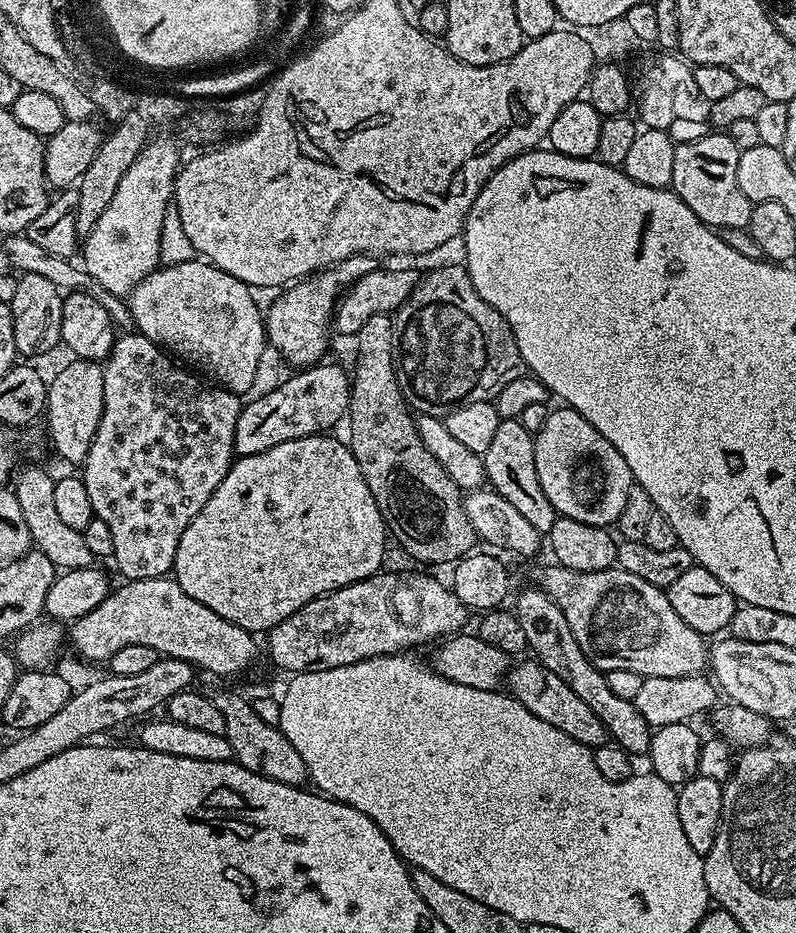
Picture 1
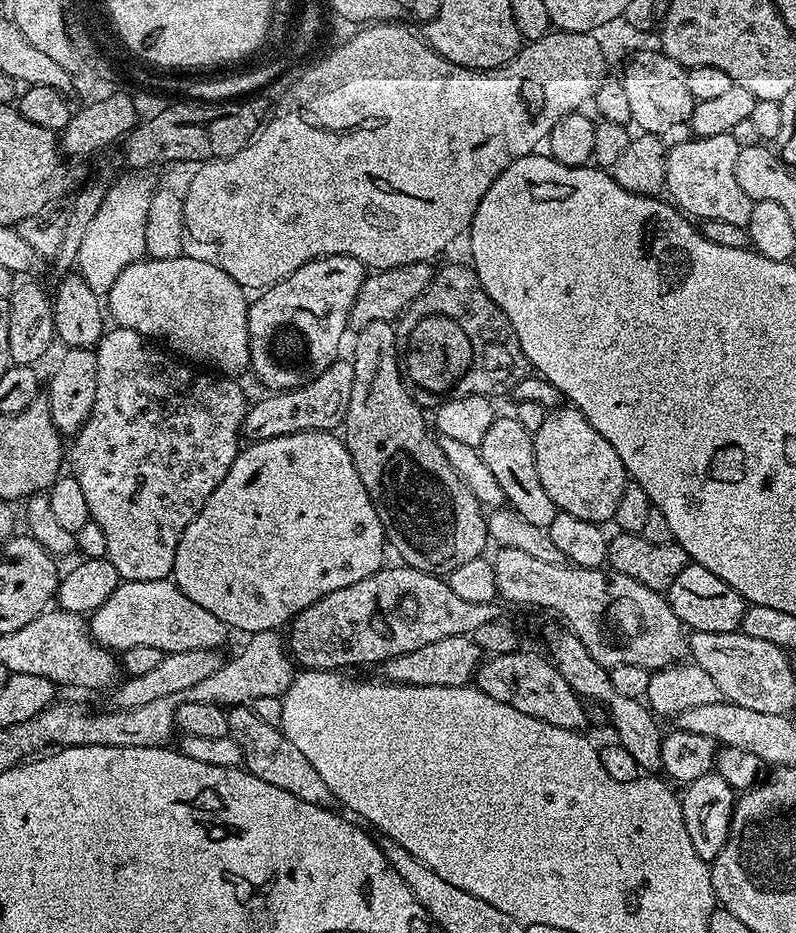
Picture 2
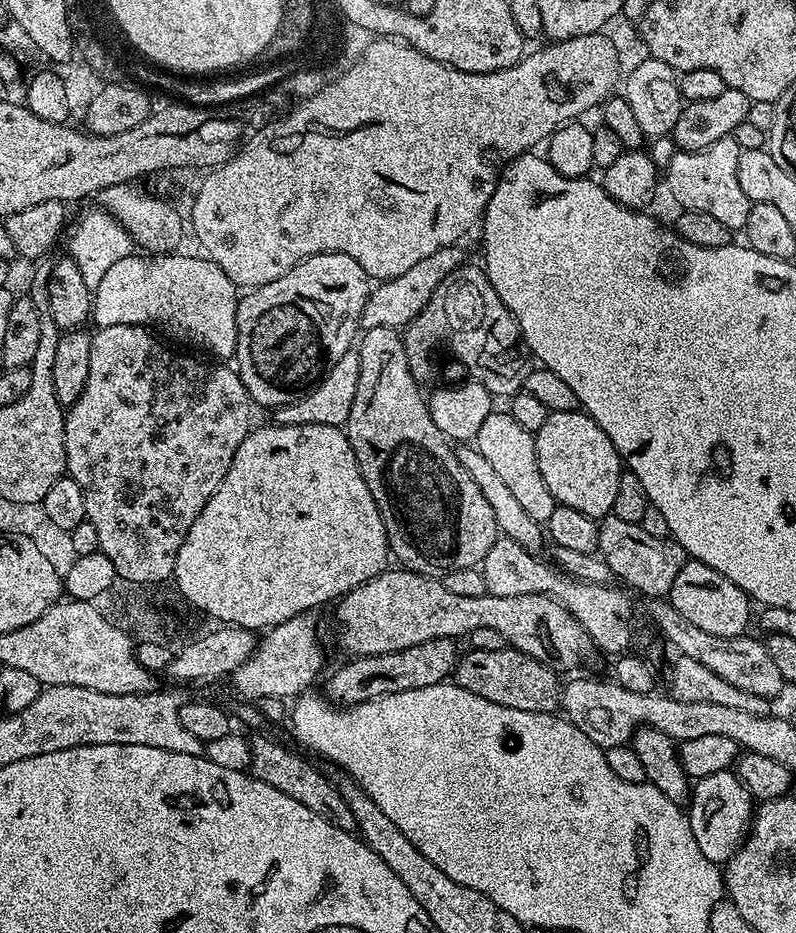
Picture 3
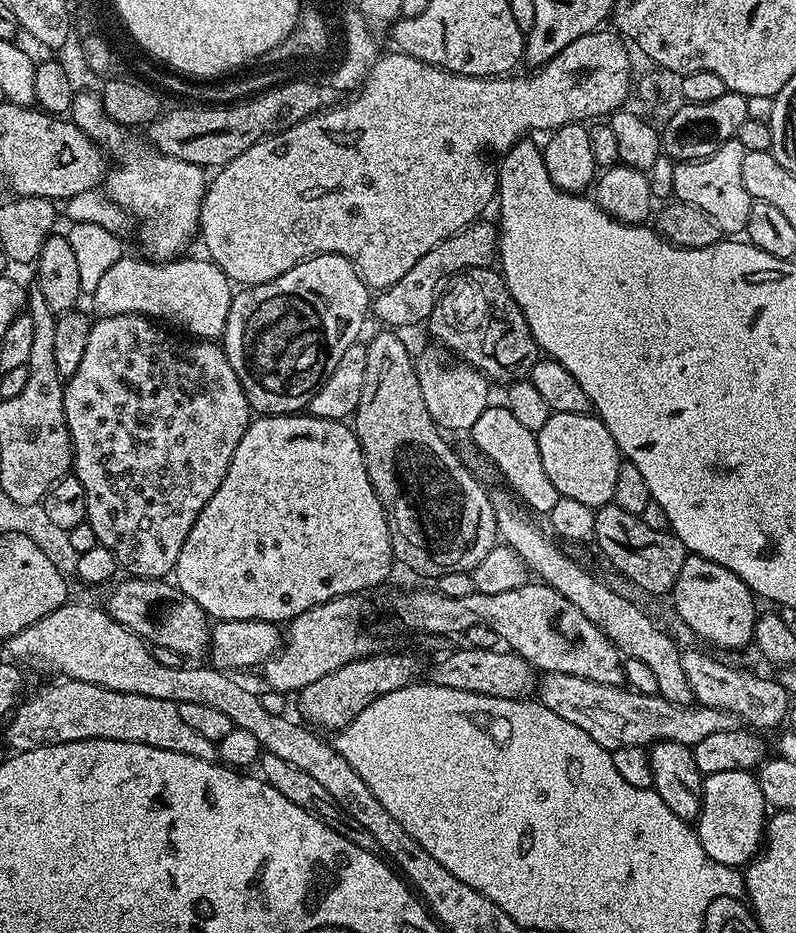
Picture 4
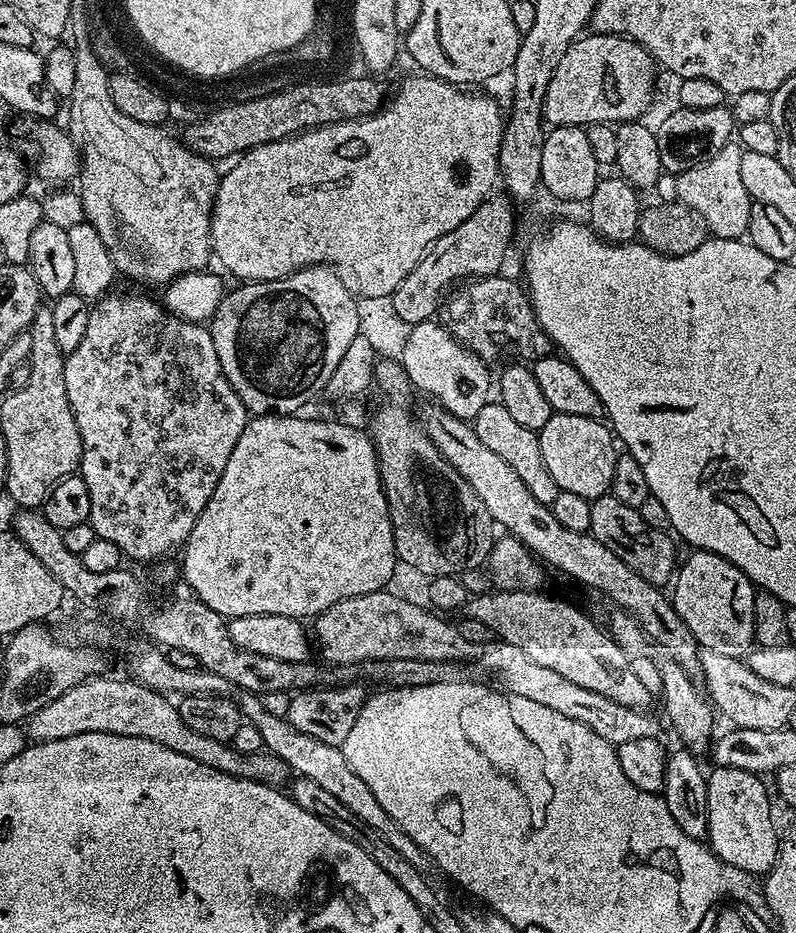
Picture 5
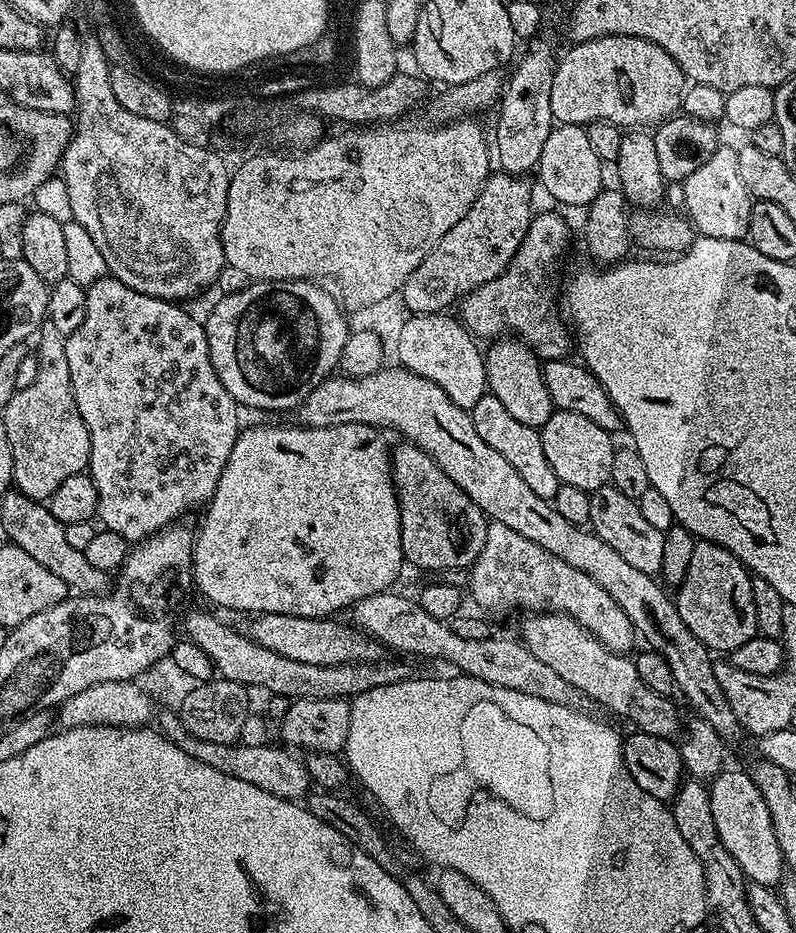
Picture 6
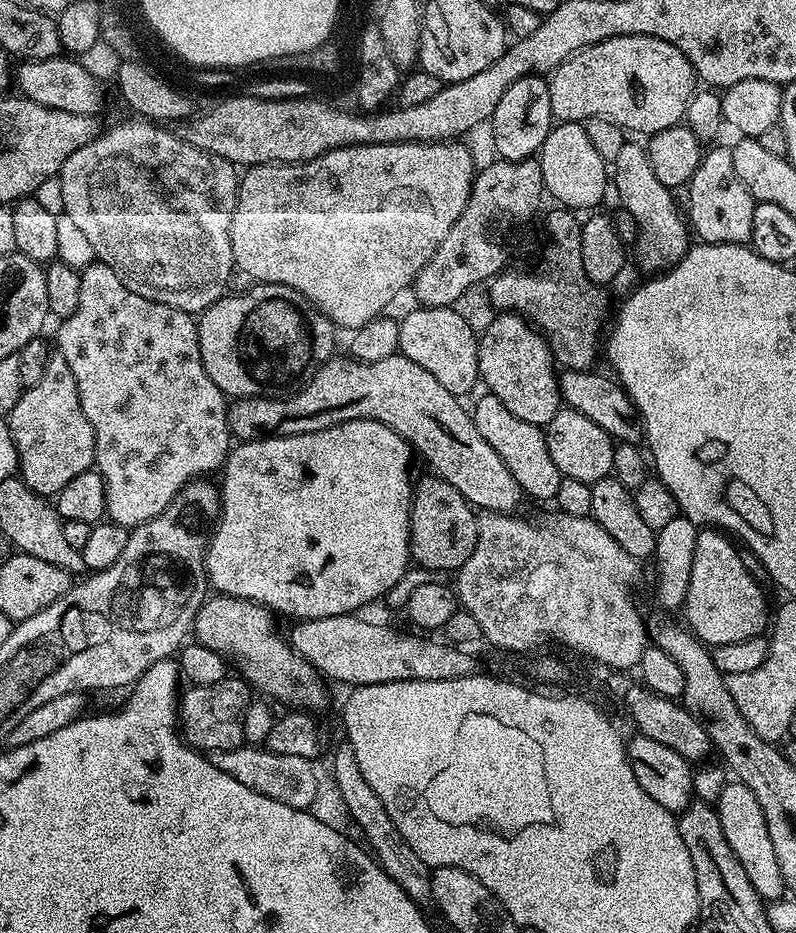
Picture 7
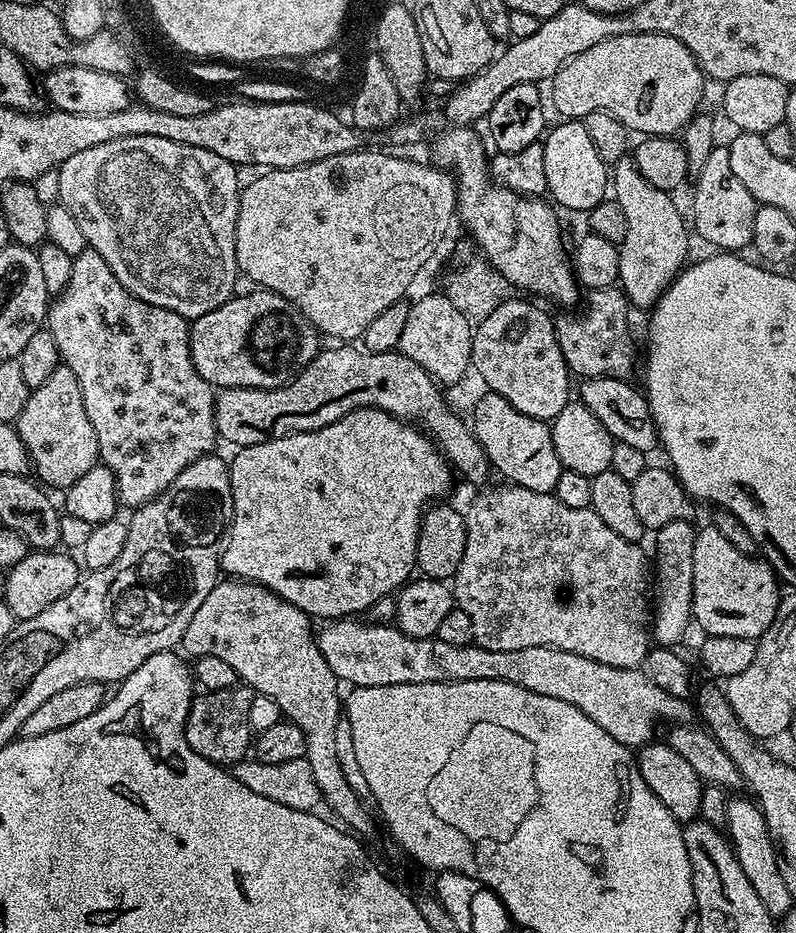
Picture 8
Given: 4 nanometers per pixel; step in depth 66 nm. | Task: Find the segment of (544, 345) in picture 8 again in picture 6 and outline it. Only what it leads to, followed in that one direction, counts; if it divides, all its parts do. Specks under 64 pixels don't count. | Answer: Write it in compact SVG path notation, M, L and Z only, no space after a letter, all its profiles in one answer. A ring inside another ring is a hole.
M500 338L492 349L487 349L484 365L488 379L487 391L513 418L523 422L525 426L540 429L553 414L550 390L546 390L542 361L523 340L519 338Z

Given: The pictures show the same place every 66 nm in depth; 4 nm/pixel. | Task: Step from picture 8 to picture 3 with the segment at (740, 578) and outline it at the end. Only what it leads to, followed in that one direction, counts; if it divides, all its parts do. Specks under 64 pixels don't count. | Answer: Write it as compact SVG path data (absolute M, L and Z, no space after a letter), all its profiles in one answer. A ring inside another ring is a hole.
M685 559L682 570L678 570L678 578L674 578L674 586L668 591L667 599L678 610L678 614L682 614L687 621L694 622L695 626L709 634L734 638L749 631L748 615L753 608L750 597L741 588L734 586L730 578L718 574L718 570L697 560Z

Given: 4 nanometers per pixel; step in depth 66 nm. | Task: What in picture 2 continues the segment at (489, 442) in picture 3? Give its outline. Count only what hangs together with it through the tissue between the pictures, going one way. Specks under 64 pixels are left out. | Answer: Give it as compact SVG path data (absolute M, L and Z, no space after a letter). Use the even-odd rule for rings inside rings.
M500 414L490 426L490 430L486 432L486 438L482 438L479 450L486 466L490 466L490 471L494 473L498 486L502 486L507 507L522 514L526 522L548 529L550 522L554 522L558 509L550 494L546 494L546 489L542 486L542 478L538 478L532 438L533 433L528 432L526 426L522 426L522 422L516 420L515 415Z

